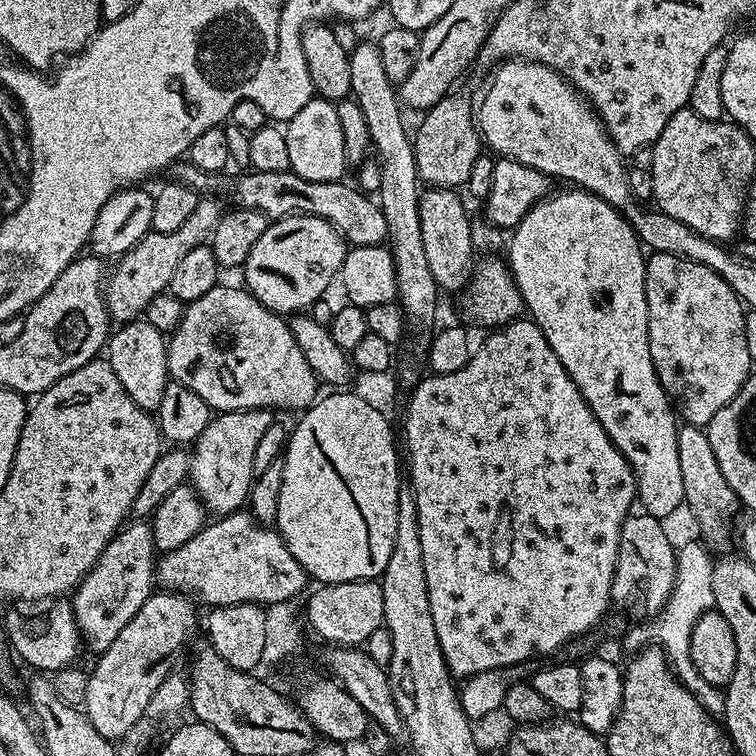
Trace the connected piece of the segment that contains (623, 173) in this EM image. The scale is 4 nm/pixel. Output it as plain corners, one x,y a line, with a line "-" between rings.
506,60
503,61
503,63
501,63
493,72
496,73
489,78
488,89
485,90
484,97
481,98
480,104
478,100
478,107
474,112
474,119
479,127
483,143
487,145
487,147
489,144
489,146
493,148
491,151
495,153
497,157
506,160
517,160
518,162
522,162
522,166
530,166
534,170
538,170
550,178
556,179
557,176
560,180
569,180
567,182
569,185
575,186
586,192
592,192
608,204
614,205
614,207
624,215
625,220
640,220
640,216
644,216
648,208
645,207
641,201
636,200
635,197
632,196
630,182
628,181
629,165
626,163
625,157
621,156
620,152
614,146
614,142
608,136
608,132
605,130
602,121
600,121
600,117
597,116
595,108
593,108
592,105
576,91
573,84
569,84
560,73
554,71
550,66
539,64
533,60

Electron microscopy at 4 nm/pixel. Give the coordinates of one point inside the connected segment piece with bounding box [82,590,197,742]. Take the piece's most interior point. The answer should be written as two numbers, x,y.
120,685

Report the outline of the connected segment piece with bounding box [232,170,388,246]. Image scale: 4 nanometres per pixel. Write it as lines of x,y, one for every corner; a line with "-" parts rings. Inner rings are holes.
245,171
245,176
240,176
232,184
232,196
235,203
242,208
258,210
267,216
269,221
285,220
288,216
317,216
330,222
339,230
345,241
352,246
374,246
384,244
388,238
386,218
382,214
379,203
361,192
358,187
348,182
335,180
334,182
310,182
306,178
298,178
292,171
274,173
273,171
257,172

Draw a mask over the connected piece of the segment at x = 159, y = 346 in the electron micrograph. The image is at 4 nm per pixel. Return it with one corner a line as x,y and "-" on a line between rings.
143,318
121,323
117,328
120,329
111,333
106,345
108,365
112,367
114,374
118,374
122,390
126,390
126,394
130,394
130,398
134,398
138,406
155,413
162,402
162,394
170,383
165,333
154,330
154,326
150,326
150,322

